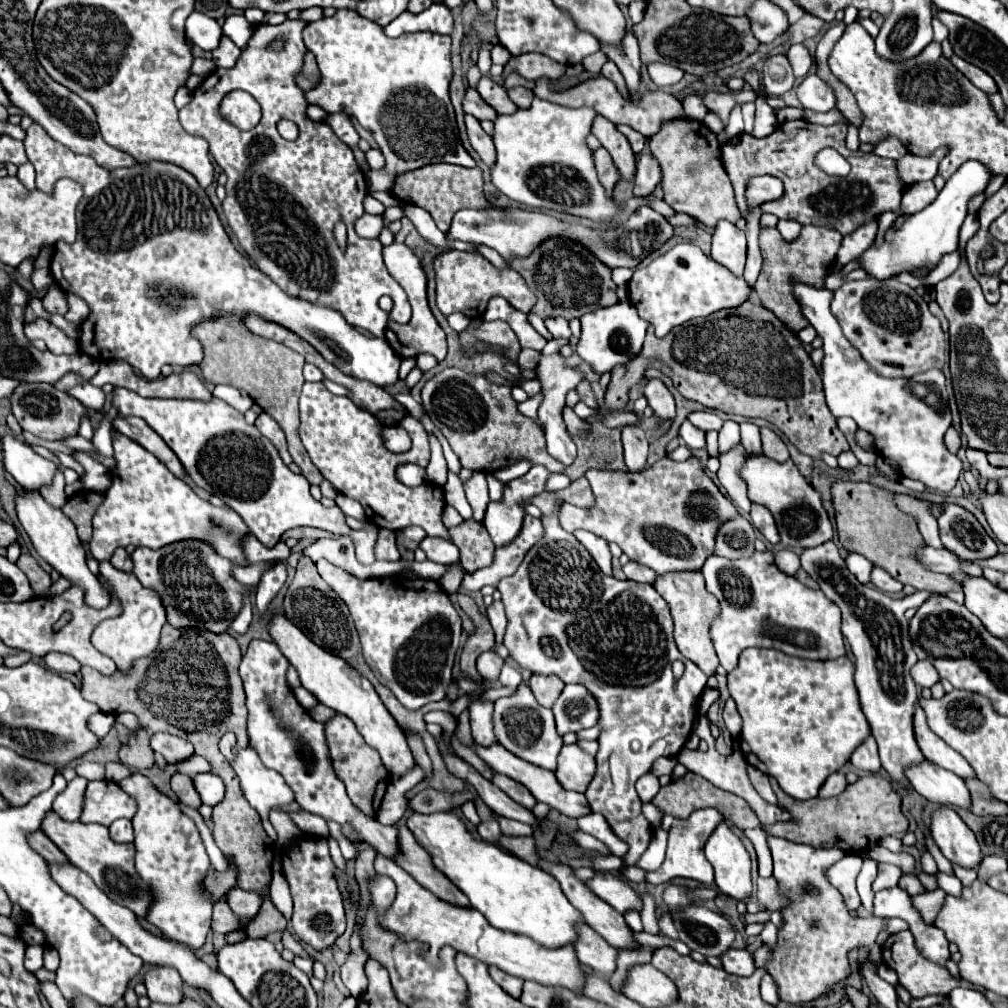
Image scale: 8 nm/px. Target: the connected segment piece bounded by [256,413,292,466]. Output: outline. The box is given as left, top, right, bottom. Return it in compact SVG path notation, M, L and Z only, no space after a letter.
M260 413L258 419L256 419L256 427L258 427L258 431L260 431L264 437L268 437L268 439L274 443L274 447L280 451L280 456L284 463L287 466L290 465L292 458L288 447L286 447L284 433L282 433L282 429L278 427L278 423L276 423L268 413Z

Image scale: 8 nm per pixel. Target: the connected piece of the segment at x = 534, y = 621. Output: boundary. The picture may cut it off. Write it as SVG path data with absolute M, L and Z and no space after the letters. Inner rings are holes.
M562 501L556 503L556 511L552 515L540 517L544 525L542 539L526 553L514 575L498 583L508 615L504 645L520 667L530 669L532 673L558 675L564 683L580 683L596 697L600 707L598 725L602 727L598 737L600 749L596 755L598 769L584 795L592 811L602 813L612 831L628 843L630 849L624 861L626 865L634 865L648 849L652 839L650 823L642 815L642 801L634 785L638 777L650 771L658 757L674 757L684 747L688 735L692 733L698 715L698 699L706 687L708 677L694 663L682 659L682 653L672 639L670 609L666 601L654 591L654 587L604 575L586 547L572 533L560 527L560 507ZM678 659L686 665L686 671L680 679L674 679L672 663Z

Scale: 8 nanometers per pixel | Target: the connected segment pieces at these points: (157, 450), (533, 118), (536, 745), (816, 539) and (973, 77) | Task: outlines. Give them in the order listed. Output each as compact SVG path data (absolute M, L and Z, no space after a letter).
M116 417L112 419L112 425L126 437L130 437L132 441L136 441L138 445L146 447L146 451L150 451L152 455L156 455L176 477L186 475L182 463L178 461L178 457L174 455L174 451L164 443L164 439L146 425L146 421L138 419L138 417Z
M534 97L528 109L518 109L512 115L498 115L492 133L496 145L492 185L510 199L534 209L566 211L598 221L612 219L620 209L614 197L606 197L596 177L592 151L586 145L596 115L596 111L586 107L570 109L538 97Z
M524 683L518 687L516 695L496 699L496 703L494 703L494 733L500 741L500 745L504 749L508 749L510 753L514 753L516 757L520 757L532 765L538 765L542 769L556 771L556 757L564 745L562 735L558 735L558 731L556 731L552 711L548 707L542 707Z
M748 455L744 467L740 469L740 477L748 487L748 499L752 503L766 505L768 511L774 515L784 547L806 549L806 547L822 545L832 539L834 535L832 523L828 519L826 509L822 507L820 493L798 471L792 459L778 463L766 455Z
M952 55L950 57L950 61L978 87L978 89L982 89L984 93L994 93L994 89L996 89L996 85L994 85L994 79L986 73L986 71L982 71L980 67L974 67L972 63L968 63L968 61L964 61L964 59L960 59L958 55Z

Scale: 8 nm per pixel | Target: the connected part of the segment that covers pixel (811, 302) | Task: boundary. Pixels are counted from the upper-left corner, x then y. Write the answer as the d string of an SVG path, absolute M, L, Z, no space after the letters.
M796 281L792 285L792 293L800 303L804 317L824 339L822 383L832 415L850 417L858 423L858 429L870 433L874 437L876 451L882 457L892 459L902 477L920 481L932 491L952 491L960 477L962 461L944 445L944 435L952 425L944 373L926 371L910 379L888 379L878 375L864 363L860 351L842 335L842 329L830 311L832 291Z

